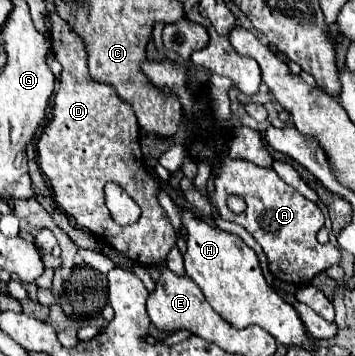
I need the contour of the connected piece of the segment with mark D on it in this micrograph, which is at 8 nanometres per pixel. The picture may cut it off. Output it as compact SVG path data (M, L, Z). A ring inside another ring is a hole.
M53 18L51 44L63 72L61 86L53 98L51 122L37 140L37 162L49 180L57 206L79 226L97 234L103 242L133 262L141 266L165 262L169 250L175 246L175 230L165 210L157 204L159 184L143 168L135 112L125 100L119 98L113 86L97 82L89 76L87 46L61 18ZM109 180L117 182L139 204L139 222L131 226L119 226L113 222L103 202L103 186Z

